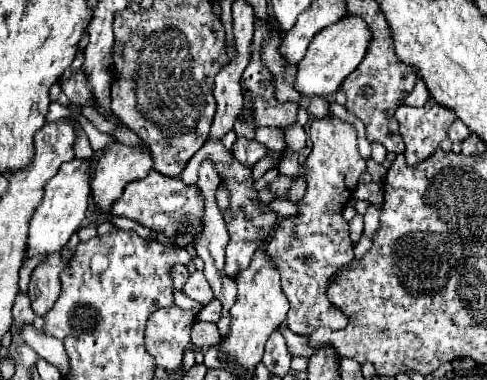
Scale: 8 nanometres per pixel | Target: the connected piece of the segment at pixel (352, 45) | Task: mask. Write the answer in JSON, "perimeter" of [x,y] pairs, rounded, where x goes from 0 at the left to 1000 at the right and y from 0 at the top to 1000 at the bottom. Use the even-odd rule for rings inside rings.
{"perimeter":[[[706,42],[698,58],[653,84],[653,95],[641,100],[624,153],[612,168],[612,195],[608,195],[608,216],[604,216],[608,237],[632,258],[686,247],[698,232],[698,221],[706,216],[706,205],[719,189],[727,189],[731,174],[743,163],[760,105],[764,105],[760,68],[739,42]]]}

